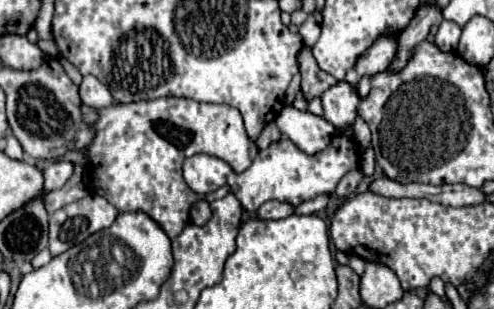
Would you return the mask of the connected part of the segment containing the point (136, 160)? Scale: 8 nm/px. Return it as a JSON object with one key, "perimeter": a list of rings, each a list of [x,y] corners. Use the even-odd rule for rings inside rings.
{"perimeter":[[[161,97],[153,101],[137,101],[129,105],[113,105],[103,109],[95,123],[97,137],[91,143],[91,189],[105,197],[121,213],[145,211],[169,235],[177,237],[189,223],[189,209],[197,193],[183,179],[181,165],[195,153],[225,159],[235,173],[243,173],[259,149],[243,127],[243,117],[229,105],[197,103],[191,99]]]}

